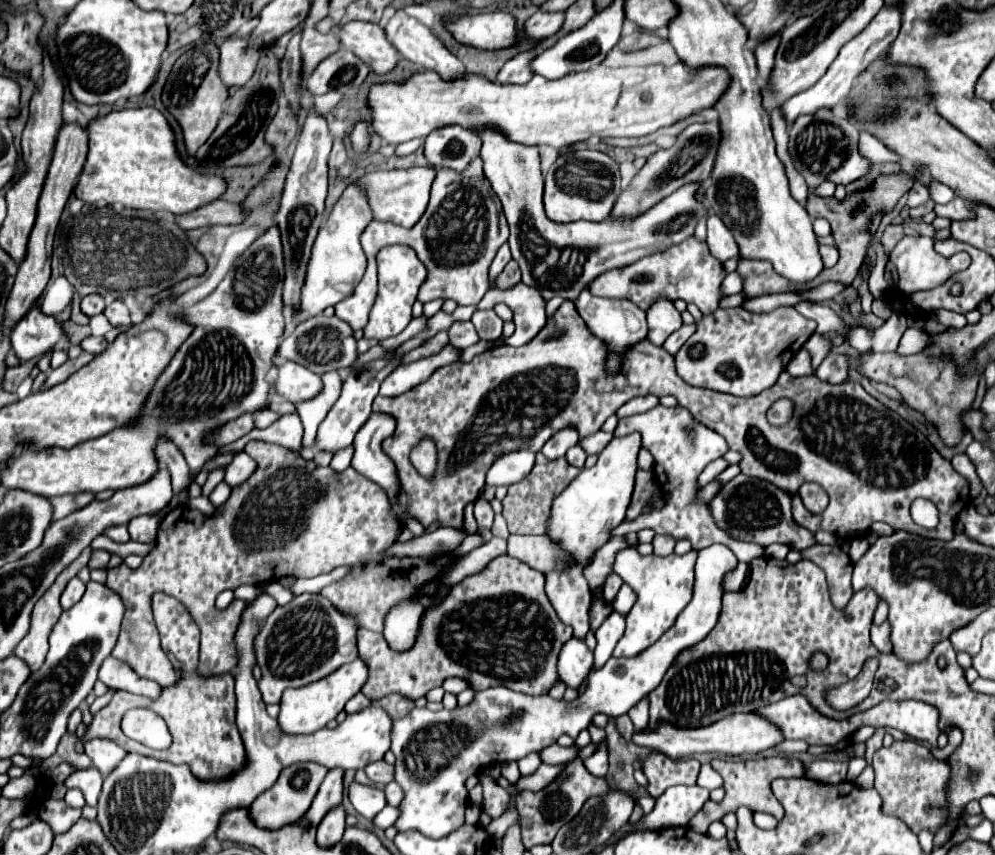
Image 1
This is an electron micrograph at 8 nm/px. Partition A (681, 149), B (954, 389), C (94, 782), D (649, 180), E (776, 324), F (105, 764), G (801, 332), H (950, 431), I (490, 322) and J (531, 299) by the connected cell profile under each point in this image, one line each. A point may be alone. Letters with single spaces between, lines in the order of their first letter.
A D
B H
C
E G
F
I
J

